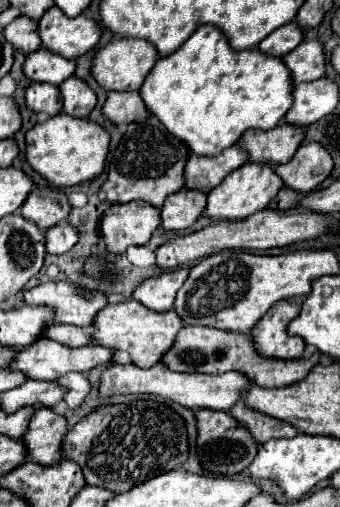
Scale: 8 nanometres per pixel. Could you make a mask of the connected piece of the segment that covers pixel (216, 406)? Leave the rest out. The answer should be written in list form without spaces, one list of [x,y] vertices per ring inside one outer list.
[[[134,364],[124,366],[110,366],[104,370],[100,378],[100,396],[110,398],[116,394],[150,394],[158,398],[172,400],[184,408],[210,408],[210,410],[224,410],[232,408],[238,402],[238,396],[242,396],[242,388],[250,388],[238,372],[226,372],[226,374],[178,374],[170,372],[168,368],[162,368],[162,364],[154,364],[152,368],[134,368]]]

